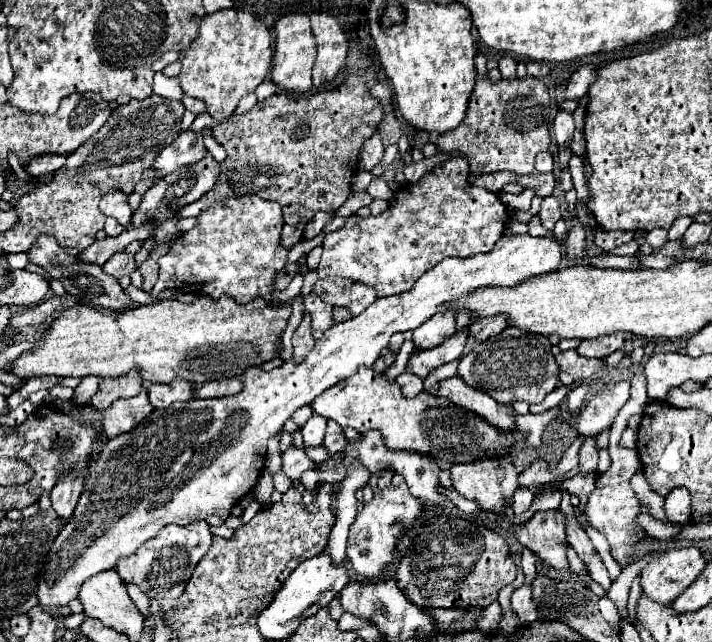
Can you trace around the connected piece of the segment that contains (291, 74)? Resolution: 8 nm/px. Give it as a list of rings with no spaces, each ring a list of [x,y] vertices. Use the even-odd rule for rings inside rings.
[[[305,13],[283,15],[275,23],[275,33],[277,33],[277,37],[275,37],[275,57],[273,57],[271,81],[279,89],[287,89],[287,91],[295,91],[295,93],[309,91],[313,87],[311,69],[313,69],[313,61],[315,61],[315,39],[311,33],[309,15],[305,15]]]

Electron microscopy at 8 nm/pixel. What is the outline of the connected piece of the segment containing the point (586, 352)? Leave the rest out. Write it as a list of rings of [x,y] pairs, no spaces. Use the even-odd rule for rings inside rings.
[[[609,333],[591,341],[581,341],[581,345],[577,347],[577,353],[581,357],[607,357],[609,353],[621,349],[625,343],[623,333]]]

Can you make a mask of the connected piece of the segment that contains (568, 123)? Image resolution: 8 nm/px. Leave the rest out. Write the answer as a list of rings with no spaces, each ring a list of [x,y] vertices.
[[[559,109],[555,121],[553,121],[553,133],[555,133],[555,141],[565,143],[565,141],[571,141],[573,137],[573,131],[575,131],[575,123],[573,123],[573,113],[571,111],[565,111],[565,109]]]

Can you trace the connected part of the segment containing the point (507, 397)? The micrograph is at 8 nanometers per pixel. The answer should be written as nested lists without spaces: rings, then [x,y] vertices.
[[[507,327],[503,333],[489,337],[483,343],[477,343],[477,353],[469,351],[461,359],[457,375],[467,385],[491,393],[491,397],[503,401],[505,405],[513,403],[515,399],[541,403],[545,395],[559,385],[559,367],[555,365],[549,337],[527,333],[519,327]]]

